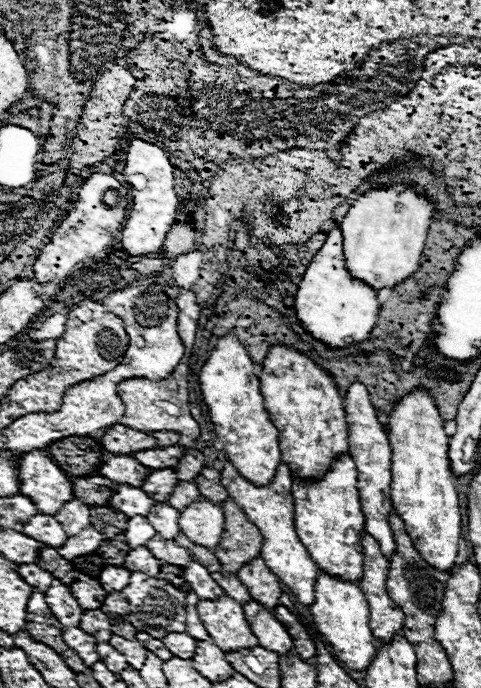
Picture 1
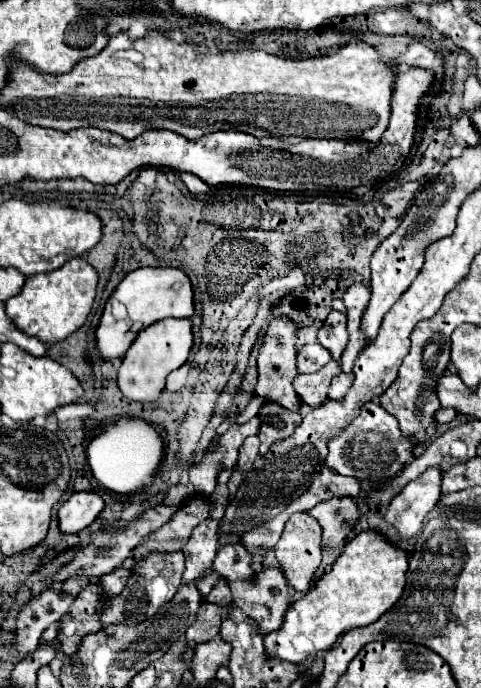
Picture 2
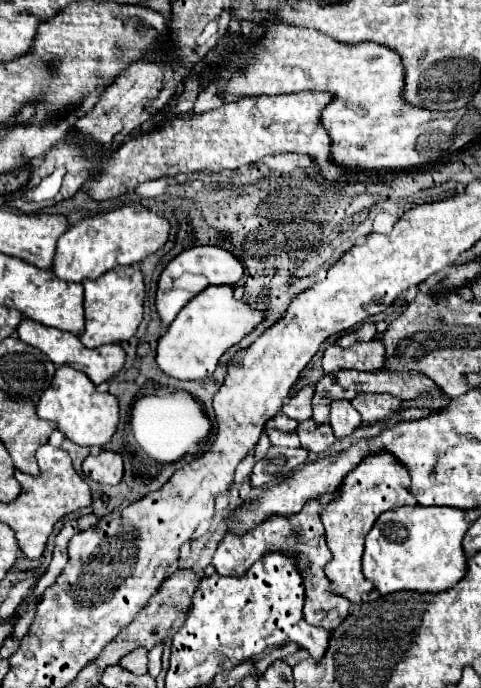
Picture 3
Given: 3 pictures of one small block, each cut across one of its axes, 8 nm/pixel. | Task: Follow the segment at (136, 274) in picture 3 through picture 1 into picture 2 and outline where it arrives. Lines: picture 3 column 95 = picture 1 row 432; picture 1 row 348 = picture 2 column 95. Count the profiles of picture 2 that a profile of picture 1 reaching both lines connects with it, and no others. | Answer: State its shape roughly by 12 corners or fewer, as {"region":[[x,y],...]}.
{"region":[[84,258],[26,278],[6,302],[44,344],[86,322],[98,272]]}

